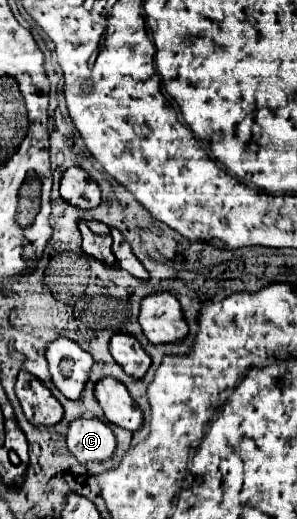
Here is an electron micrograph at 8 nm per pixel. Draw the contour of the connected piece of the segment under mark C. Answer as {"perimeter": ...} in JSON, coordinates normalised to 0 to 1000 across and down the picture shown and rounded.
{"perimeter":[[[303,805],[303,809],[256,809],[236,817],[222,855],[269,894],[350,890],[377,882],[391,844],[364,817],[350,817],[330,805]]]}

